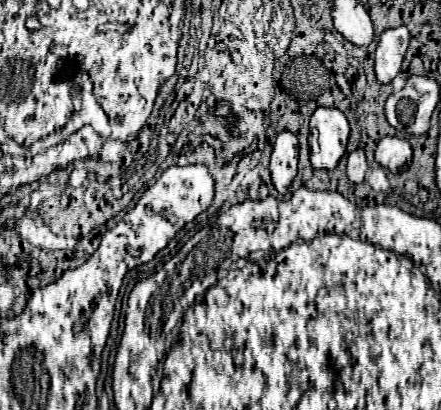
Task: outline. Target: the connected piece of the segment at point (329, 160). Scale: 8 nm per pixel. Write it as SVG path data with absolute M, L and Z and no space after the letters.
M316 108L310 118L310 130L316 134L318 148L310 152L312 168L332 170L346 154L346 142L350 126L346 116L338 108Z

